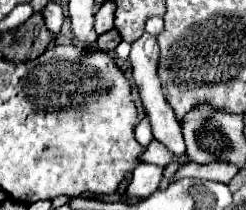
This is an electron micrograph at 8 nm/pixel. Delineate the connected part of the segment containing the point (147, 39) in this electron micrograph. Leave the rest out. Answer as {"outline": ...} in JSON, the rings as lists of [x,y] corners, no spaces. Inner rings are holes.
{"outline":[[[144,32],[134,44],[132,44],[132,50],[130,50],[130,62],[134,66],[134,80],[136,80],[136,90],[138,90],[138,96],[142,100],[142,106],[144,110],[148,112],[148,118],[150,118],[150,124],[152,124],[152,134],[158,142],[162,142],[170,152],[174,152],[176,156],[184,156],[186,152],[186,146],[184,146],[184,136],[182,136],[182,128],[170,108],[170,104],[166,104],[166,98],[162,94],[162,86],[160,86],[160,78],[158,78],[158,44],[156,44],[156,38],[148,32]]]}

